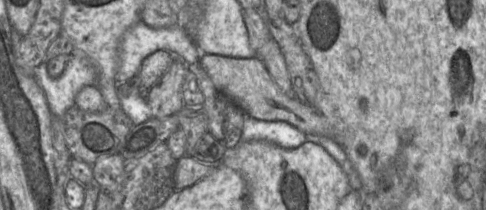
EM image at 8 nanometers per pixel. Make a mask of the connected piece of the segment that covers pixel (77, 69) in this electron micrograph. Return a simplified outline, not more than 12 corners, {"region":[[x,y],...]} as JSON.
{"region":[[75,52],[58,78],[46,61],[34,69],[52,115],[63,117],[97,71]]}

